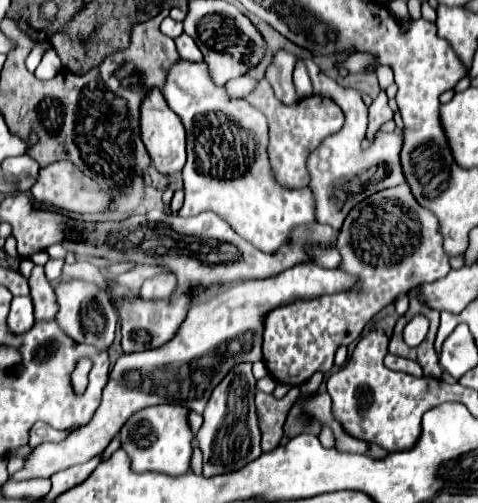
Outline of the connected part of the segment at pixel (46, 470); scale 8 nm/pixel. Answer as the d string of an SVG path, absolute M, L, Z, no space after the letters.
M304 261L274 277L238 283L206 303L192 305L174 339L158 349L122 355L110 373L102 403L90 423L72 431L60 443L42 443L34 447L30 455L26 455L26 465L18 471L18 479L48 479L66 467L90 461L108 447L126 419L144 407L170 403L202 413L212 391L232 367L262 361L262 321L268 309L296 299L312 299L324 293L342 291L352 285L348 273L340 269L324 269L314 261Z

